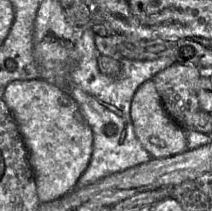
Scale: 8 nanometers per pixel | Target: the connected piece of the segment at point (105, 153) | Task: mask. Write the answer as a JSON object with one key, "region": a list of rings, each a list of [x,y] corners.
{"region":[[[91,28],[77,30],[78,61],[68,77],[68,94],[77,102],[81,113],[93,133],[93,150],[87,169],[74,189],[97,182],[113,173],[150,161],[151,155],[137,138],[131,120],[131,103],[138,87],[159,72],[175,63],[170,57],[150,61],[121,59],[121,71],[117,77],[108,77],[98,69],[99,53]]]}

